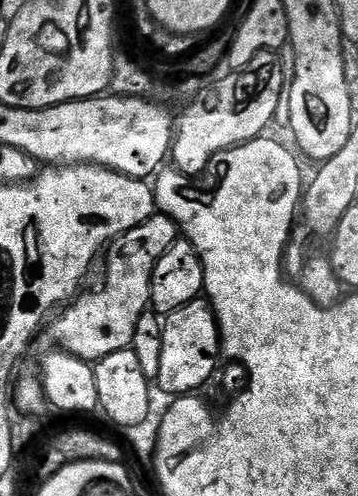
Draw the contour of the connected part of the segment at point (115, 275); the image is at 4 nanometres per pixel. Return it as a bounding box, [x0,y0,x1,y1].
[52,212,179,364]

